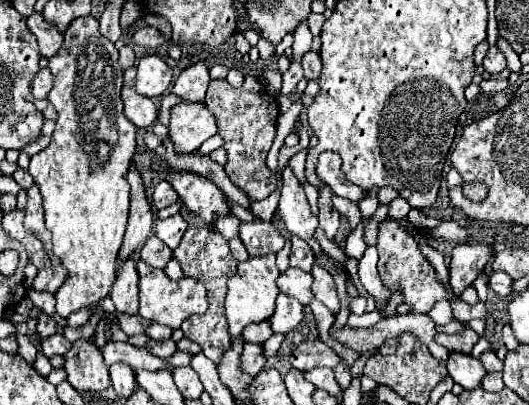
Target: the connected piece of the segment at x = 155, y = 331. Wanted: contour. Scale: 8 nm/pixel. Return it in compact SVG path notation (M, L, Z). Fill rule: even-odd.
M153 322L153 326L151 326L145 334L147 334L147 336L151 336L153 340L167 340L167 338L171 338L173 330L171 330L171 328L165 328L165 326L157 324L157 322Z

